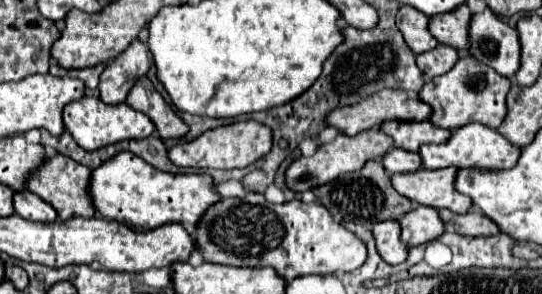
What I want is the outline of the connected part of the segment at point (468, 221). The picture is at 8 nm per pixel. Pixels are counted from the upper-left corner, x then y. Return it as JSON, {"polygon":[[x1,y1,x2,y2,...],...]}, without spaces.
{"polygon":[[447,209,439,211,443,223,447,227,451,227,455,233,459,235,469,235,469,237,479,237,479,235,497,235,501,229,487,219,487,215,483,215,479,209,471,209,469,213,451,213]]}

